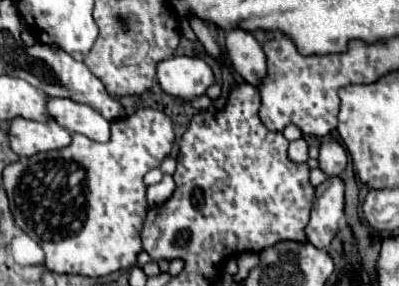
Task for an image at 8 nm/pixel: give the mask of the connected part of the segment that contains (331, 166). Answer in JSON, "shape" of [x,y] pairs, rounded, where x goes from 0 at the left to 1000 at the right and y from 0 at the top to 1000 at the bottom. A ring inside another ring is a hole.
{"shape":[[[847,493],[807,500],[797,563],[817,612],[852,612],[867,591],[867,521]]]}

